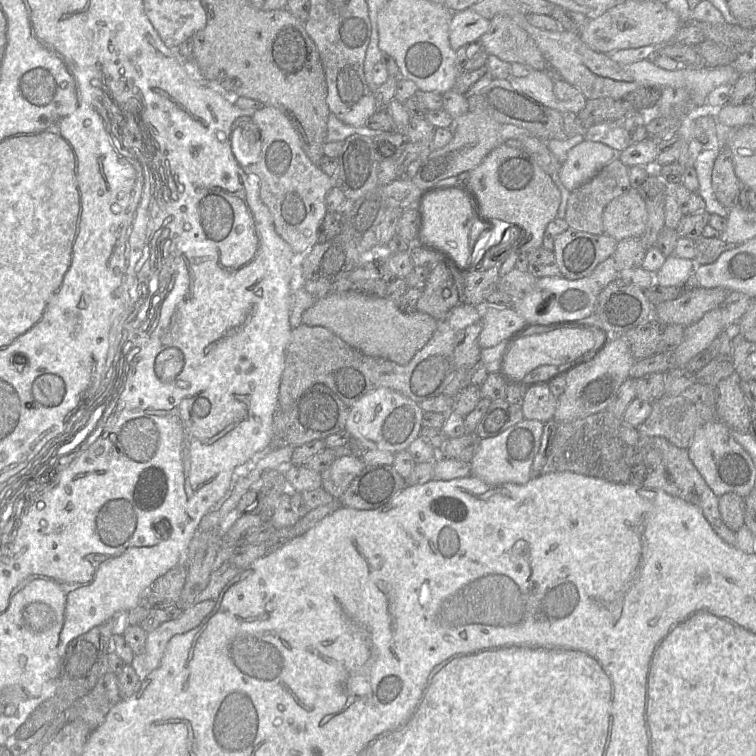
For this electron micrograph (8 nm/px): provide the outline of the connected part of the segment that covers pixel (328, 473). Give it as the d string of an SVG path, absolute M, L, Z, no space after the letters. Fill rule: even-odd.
M360 457L336 458L329 468L320 473L322 487L335 499L339 499L365 467Z

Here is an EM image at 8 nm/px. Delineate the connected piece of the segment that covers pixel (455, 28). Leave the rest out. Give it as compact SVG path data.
M471 8L454 12L449 26L450 44L454 50L474 42L489 29L490 20Z

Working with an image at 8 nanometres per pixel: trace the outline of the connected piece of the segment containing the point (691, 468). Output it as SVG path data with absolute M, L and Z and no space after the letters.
M650 437L651 446L660 452L660 463L651 470L646 477L643 486L648 489L659 489L669 495L680 498L700 510L716 533L716 535L725 543L735 546L736 545L736 532L731 530L723 521L719 511L719 497L714 494L710 487L706 484L705 480L696 469L691 459L689 458L688 451L683 448L678 448L663 437Z

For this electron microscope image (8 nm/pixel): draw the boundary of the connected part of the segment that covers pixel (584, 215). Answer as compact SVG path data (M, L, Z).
M617 157L607 163L593 178L570 192L564 220L571 229L603 234L602 216L606 206L616 197L632 191L629 168Z

